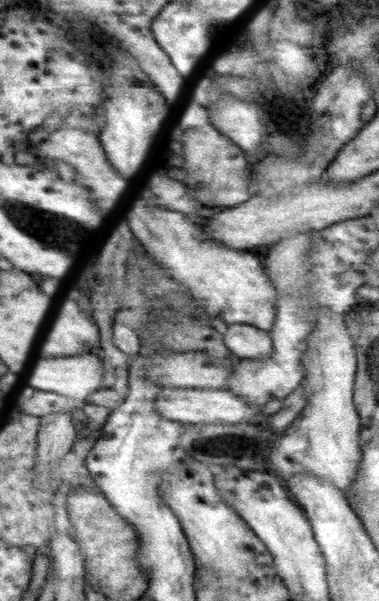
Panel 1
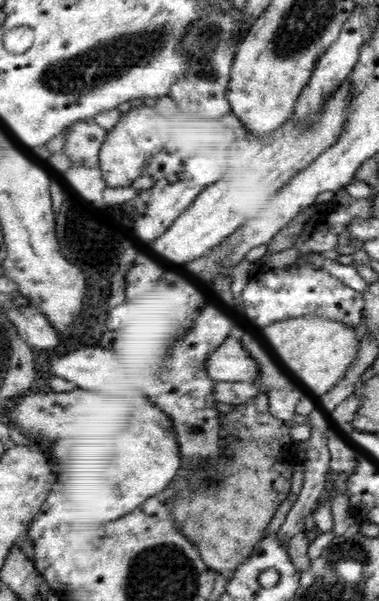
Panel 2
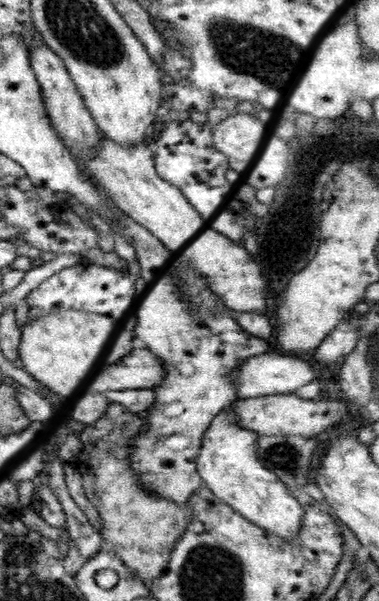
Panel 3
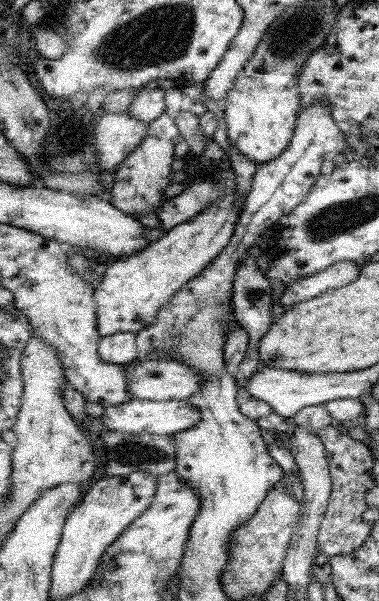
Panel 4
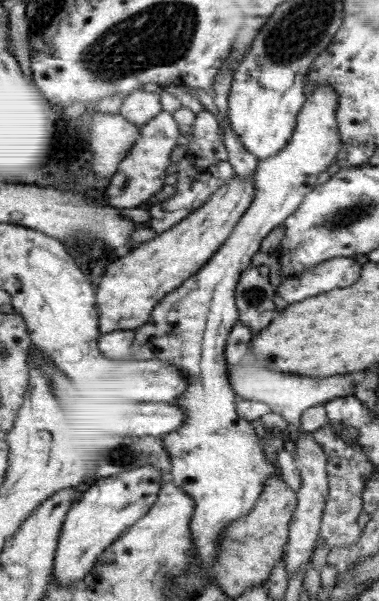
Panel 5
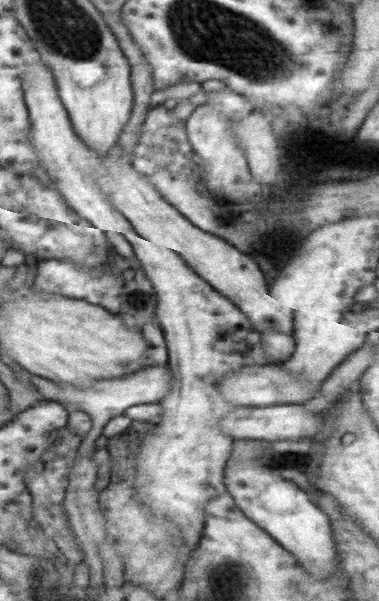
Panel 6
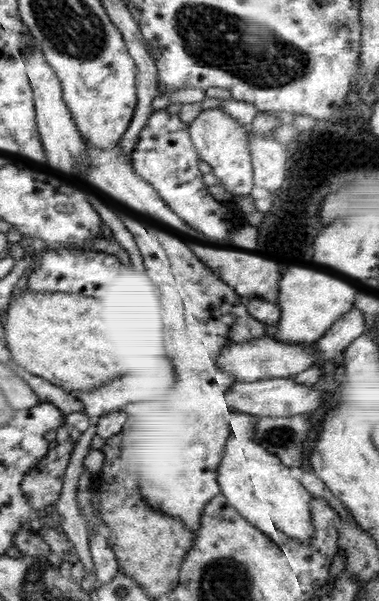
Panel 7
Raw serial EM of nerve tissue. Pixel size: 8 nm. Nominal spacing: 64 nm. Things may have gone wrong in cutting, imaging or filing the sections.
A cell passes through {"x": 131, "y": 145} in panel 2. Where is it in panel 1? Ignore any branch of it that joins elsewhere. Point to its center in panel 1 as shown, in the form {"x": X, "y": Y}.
{"x": 217, "y": 169}

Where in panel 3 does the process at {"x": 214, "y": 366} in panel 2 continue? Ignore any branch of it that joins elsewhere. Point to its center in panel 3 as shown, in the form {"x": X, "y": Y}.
{"x": 143, "y": 370}

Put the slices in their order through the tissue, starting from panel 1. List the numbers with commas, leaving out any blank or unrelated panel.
1, 4, 5, 6, 7, 3, 2

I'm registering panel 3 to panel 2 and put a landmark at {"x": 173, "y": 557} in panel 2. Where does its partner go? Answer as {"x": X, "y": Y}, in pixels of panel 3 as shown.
{"x": 201, "y": 557}

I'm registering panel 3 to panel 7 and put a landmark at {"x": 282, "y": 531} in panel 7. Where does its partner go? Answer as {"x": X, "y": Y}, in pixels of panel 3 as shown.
{"x": 277, "y": 545}

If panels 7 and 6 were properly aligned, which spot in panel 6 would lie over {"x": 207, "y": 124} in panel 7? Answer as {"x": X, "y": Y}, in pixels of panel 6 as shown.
{"x": 204, "y": 117}

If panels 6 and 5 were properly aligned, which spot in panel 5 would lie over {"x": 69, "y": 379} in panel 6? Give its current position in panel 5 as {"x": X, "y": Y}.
{"x": 323, "y": 375}

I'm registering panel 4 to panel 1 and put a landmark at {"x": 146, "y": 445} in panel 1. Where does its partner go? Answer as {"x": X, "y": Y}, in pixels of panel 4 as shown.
{"x": 222, "y": 452}

